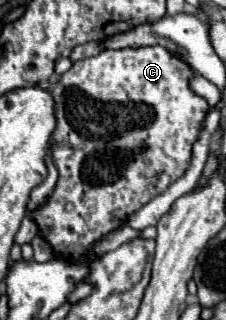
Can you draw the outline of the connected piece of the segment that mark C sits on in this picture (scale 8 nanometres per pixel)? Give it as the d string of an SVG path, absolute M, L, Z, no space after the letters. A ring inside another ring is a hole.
M142 46L102 50L92 58L72 64L52 86L56 100L58 128L54 132L52 158L60 172L50 200L30 214L54 252L64 258L82 258L108 232L122 226L128 214L140 210L154 196L162 194L190 166L192 144L202 130L208 104L188 86L192 68L170 56L166 48Z

